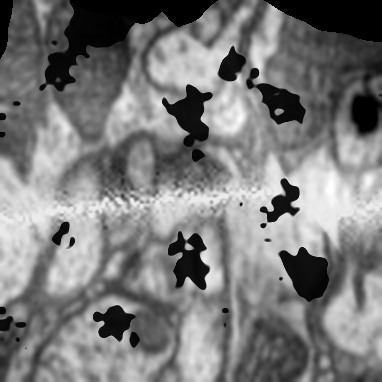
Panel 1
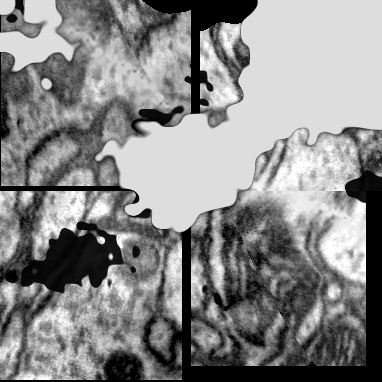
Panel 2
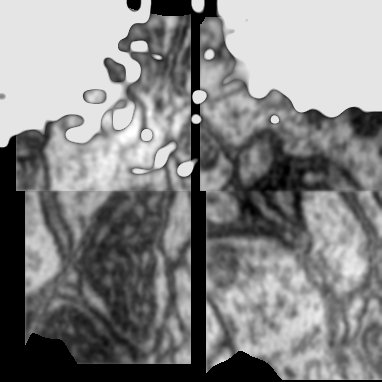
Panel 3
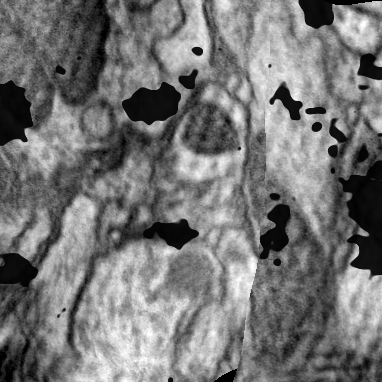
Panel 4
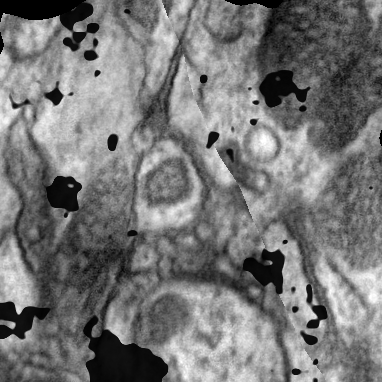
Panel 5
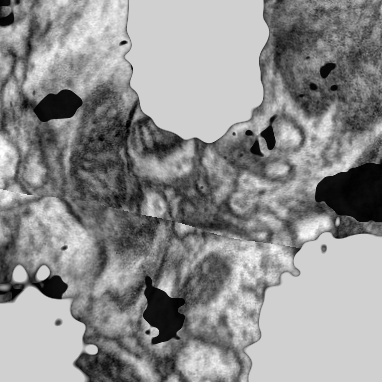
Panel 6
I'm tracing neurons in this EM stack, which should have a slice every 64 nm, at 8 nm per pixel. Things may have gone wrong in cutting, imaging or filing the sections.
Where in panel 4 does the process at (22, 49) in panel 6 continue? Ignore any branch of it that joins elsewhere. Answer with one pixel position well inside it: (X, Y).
(345, 70)

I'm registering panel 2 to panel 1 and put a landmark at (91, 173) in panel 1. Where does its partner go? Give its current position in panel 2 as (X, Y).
(70, 132)

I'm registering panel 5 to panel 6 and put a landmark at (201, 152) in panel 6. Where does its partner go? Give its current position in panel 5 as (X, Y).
(204, 196)

